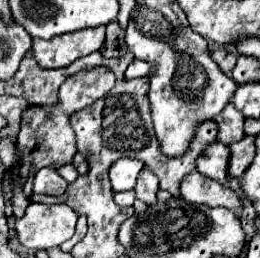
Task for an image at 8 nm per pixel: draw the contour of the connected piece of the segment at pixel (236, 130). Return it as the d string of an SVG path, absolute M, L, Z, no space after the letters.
M228 103L216 117L212 117L218 125L218 141L228 145L234 143L236 139L244 137L244 115L236 111L234 103Z

